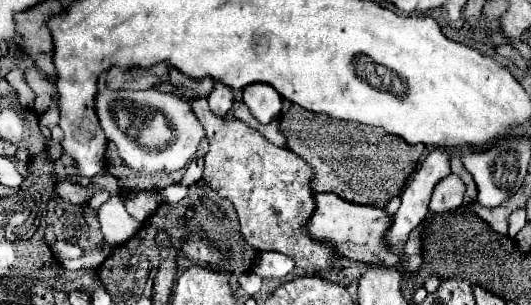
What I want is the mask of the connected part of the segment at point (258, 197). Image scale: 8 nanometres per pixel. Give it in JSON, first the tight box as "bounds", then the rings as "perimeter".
{"bounds":[187,97,339,273],"perimeter":[[[201,97],[187,103],[201,121],[209,139],[209,153],[205,155],[201,179],[219,197],[225,197],[233,203],[245,241],[259,251],[279,251],[289,255],[297,267],[305,269],[307,273],[323,273],[331,269],[329,263],[337,261],[339,257],[331,253],[327,245],[315,245],[309,235],[301,233],[303,221],[307,221],[315,209],[313,191],[309,187],[311,169],[307,163],[293,151],[269,143],[243,121],[215,117],[215,113],[211,113],[207,107],[207,99]]]}

